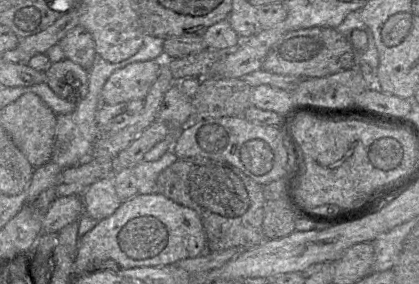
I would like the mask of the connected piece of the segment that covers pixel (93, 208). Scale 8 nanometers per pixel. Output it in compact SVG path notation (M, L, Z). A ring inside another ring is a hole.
M112 178L93 183L82 195L84 214L101 221L112 216L122 204Z

